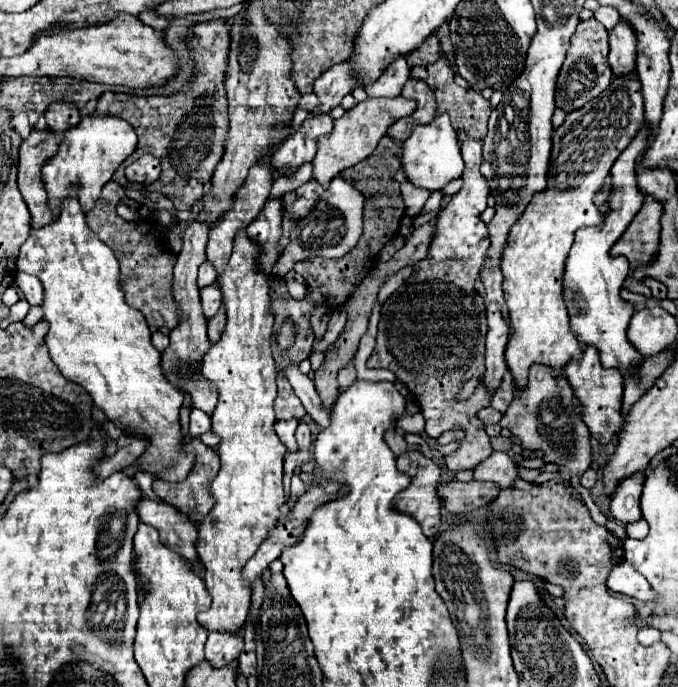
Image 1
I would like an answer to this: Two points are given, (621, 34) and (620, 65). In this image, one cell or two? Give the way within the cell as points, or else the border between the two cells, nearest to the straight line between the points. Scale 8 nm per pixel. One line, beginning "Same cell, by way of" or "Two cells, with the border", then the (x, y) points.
Same cell, by way of (625, 44)

